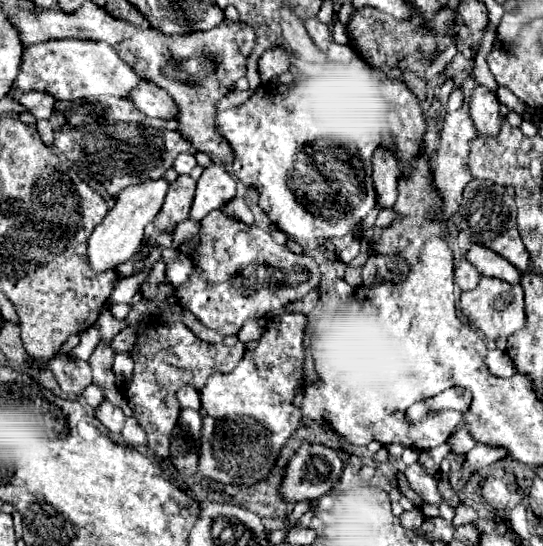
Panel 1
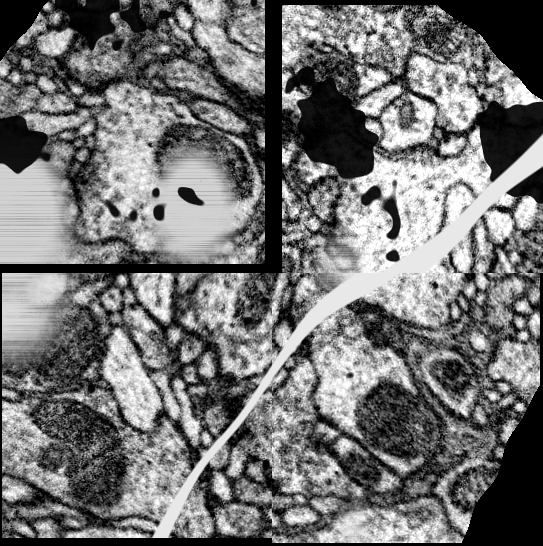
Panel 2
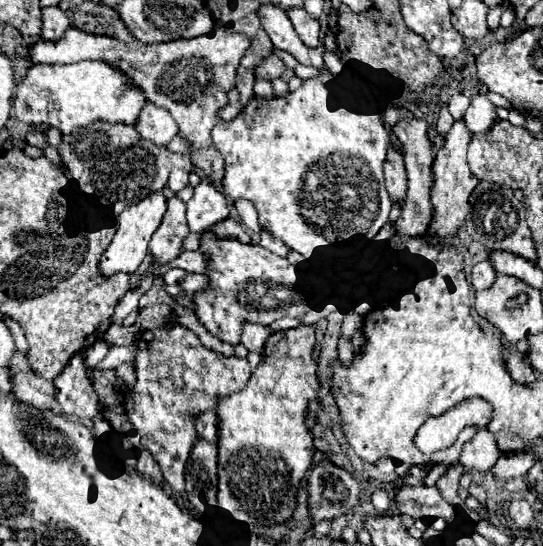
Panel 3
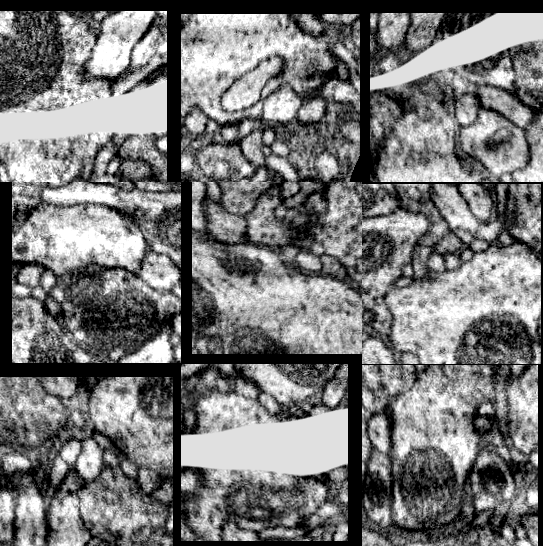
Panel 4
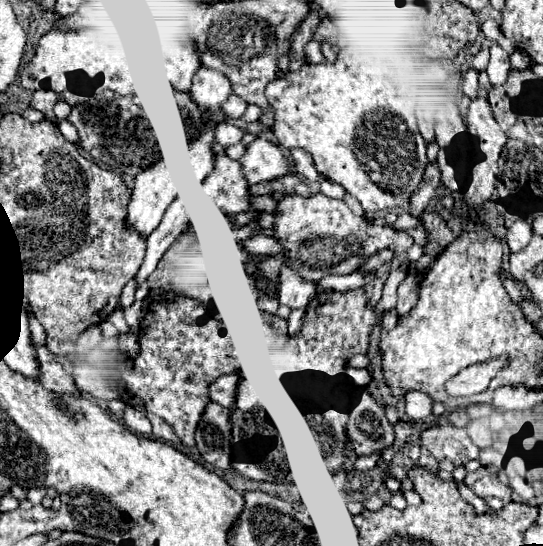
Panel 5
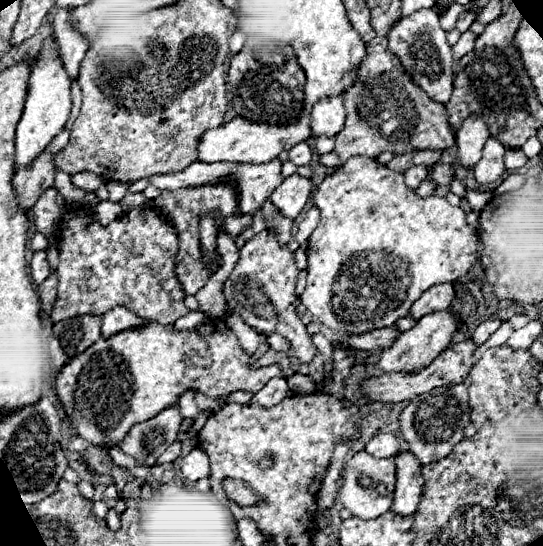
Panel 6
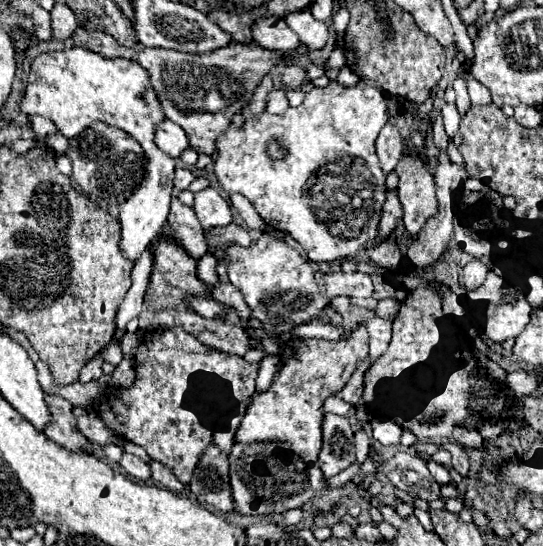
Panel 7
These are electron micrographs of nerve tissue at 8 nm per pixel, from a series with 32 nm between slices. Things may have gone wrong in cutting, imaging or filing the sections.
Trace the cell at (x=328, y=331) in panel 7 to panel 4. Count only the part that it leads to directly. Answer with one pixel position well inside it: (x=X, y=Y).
(x=298, y=532)

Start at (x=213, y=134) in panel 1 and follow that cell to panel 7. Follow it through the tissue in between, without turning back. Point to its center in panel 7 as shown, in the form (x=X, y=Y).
(x=201, y=92)

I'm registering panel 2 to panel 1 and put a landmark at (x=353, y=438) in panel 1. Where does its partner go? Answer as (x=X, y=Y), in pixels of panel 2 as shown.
(x=439, y=323)

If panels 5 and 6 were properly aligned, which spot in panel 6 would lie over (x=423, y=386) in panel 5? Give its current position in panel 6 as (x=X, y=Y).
(x=212, y=459)

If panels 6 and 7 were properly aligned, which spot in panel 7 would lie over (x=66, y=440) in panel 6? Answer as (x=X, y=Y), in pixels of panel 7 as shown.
(x=288, y=522)

